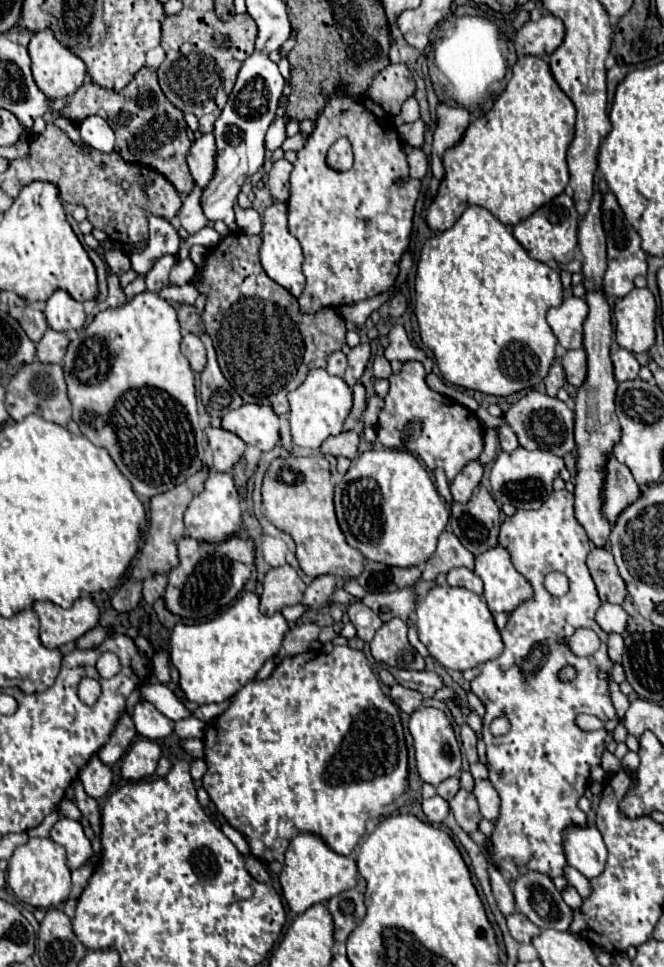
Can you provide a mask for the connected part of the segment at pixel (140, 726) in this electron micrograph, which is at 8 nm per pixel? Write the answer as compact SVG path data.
M139 702L135 706L133 722L135 722L137 732L149 740L161 740L161 738L169 736L173 732L173 724L175 724L149 702Z

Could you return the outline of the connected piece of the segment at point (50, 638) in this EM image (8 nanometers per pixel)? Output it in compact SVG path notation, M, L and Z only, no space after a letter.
M91 596L75 600L69 610L53 602L37 602L33 610L39 614L41 642L47 648L59 648L61 644L79 640L99 622L99 608L93 604Z

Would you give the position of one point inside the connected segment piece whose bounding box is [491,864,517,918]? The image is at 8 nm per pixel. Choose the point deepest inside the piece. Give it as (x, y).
(501, 890)

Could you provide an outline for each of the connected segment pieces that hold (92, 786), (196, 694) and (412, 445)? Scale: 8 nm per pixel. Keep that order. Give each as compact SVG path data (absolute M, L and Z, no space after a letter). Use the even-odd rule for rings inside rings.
M93 756L89 760L89 764L79 772L79 778L83 782L85 792L91 798L101 798L111 788L113 774L111 774L111 768L109 766L105 766L97 756Z
M243 592L223 614L203 624L177 624L169 640L171 664L181 674L181 688L187 700L203 706L225 702L255 678L261 666L279 652L279 646L289 632L289 624L281 614L265 616L259 610L259 598L253 592Z
M405 362L401 374L389 378L391 390L379 414L377 438L385 448L399 448L419 456L429 470L443 468L445 478L451 484L463 466L477 460L483 452L485 428L475 412L431 390L425 376L427 372L421 362Z

